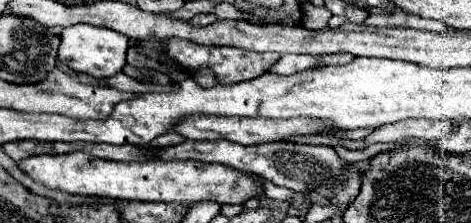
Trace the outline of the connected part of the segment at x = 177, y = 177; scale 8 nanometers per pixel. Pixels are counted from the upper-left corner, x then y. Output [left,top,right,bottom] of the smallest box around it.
[19,153,263,205]

